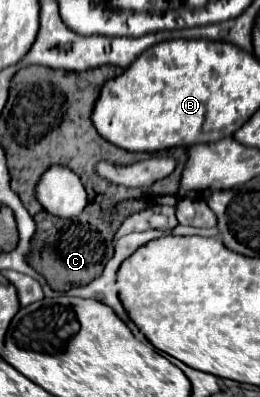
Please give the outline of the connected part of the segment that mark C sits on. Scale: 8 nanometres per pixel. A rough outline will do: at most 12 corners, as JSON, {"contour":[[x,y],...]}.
{"contour":[[101,205],[35,217],[27,263],[55,291],[87,285],[113,257]]}

